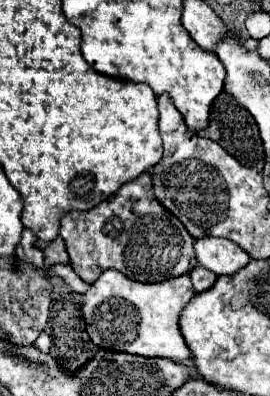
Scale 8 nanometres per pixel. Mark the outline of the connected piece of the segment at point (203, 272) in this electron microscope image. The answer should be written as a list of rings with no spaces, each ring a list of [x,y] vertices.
[[[194,267],[194,269],[190,271],[190,277],[192,277],[192,285],[194,285],[194,289],[196,289],[198,293],[210,289],[210,287],[216,283],[216,279],[218,279],[212,271],[208,271],[208,269],[204,269],[204,267]]]

